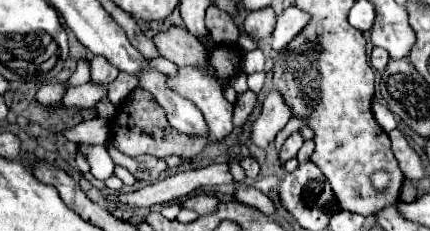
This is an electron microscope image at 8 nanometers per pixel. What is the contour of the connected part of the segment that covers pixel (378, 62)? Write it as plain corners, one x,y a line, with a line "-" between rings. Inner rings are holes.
375,47
375,49
371,51
371,65
373,65
373,69
383,71
383,69
387,67
387,61
389,61
389,53
387,53
385,49

